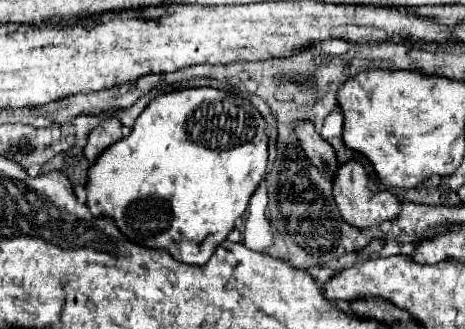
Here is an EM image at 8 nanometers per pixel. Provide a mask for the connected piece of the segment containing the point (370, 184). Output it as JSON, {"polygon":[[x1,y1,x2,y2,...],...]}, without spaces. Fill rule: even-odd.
{"polygon":[[358,160,340,162,338,168,336,168,336,174,332,178,332,184,334,184,334,200,336,200,336,206,340,210,340,216,350,226,372,228,372,226,378,226,378,224,382,224,386,220,396,218,398,212,400,212,401,200,397,197,399,204,396,204,395,198,392,197,393,193,378,188,378,184,368,174,368,170,364,168,364,164,360,164]]}

